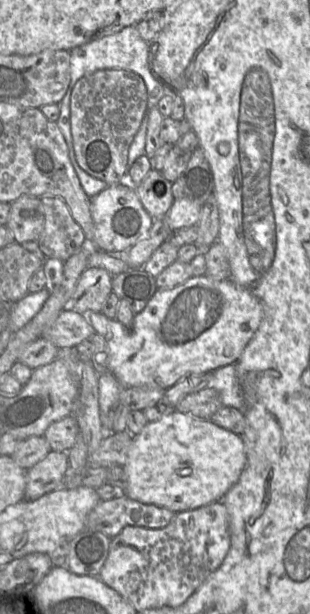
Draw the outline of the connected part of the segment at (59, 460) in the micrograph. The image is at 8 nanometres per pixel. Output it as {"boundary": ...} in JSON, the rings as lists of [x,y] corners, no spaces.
{"boundary":[[[51,451],[27,470],[25,500],[35,500],[62,485],[69,468],[67,452]]]}

